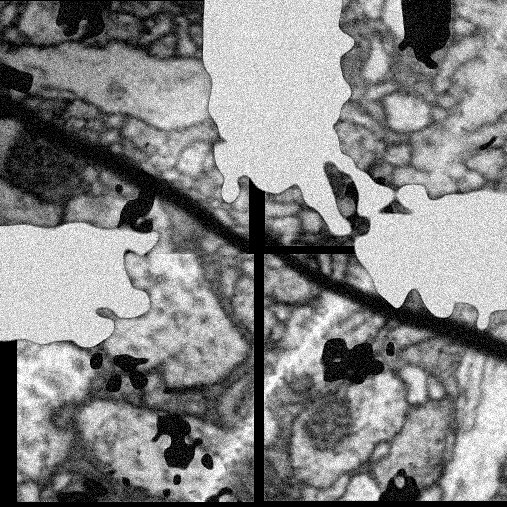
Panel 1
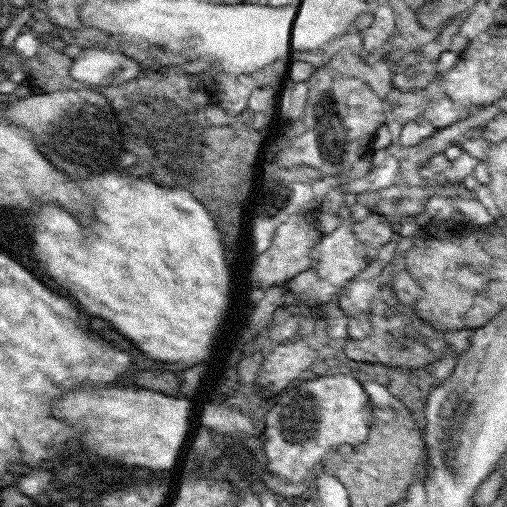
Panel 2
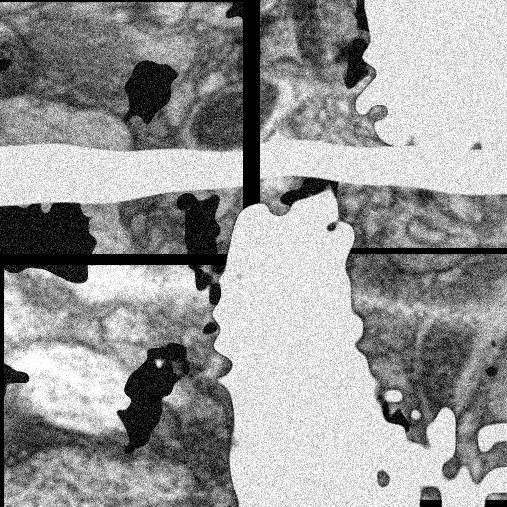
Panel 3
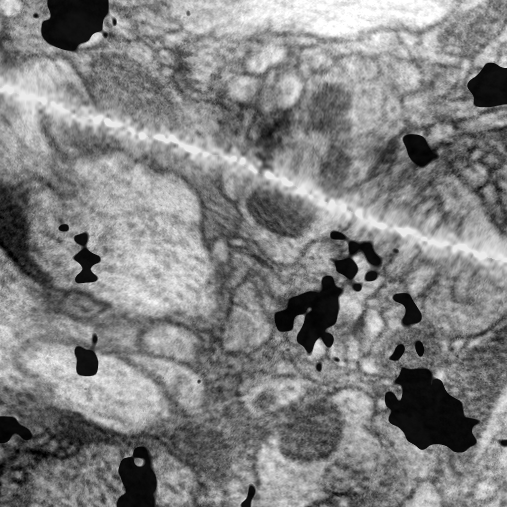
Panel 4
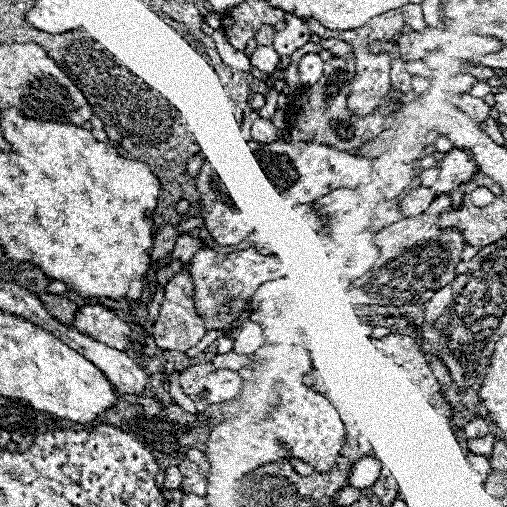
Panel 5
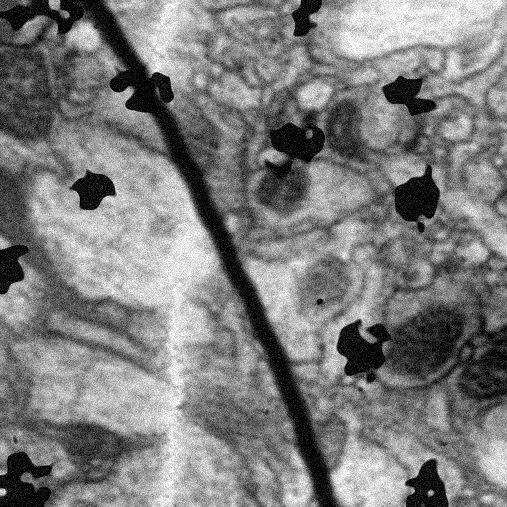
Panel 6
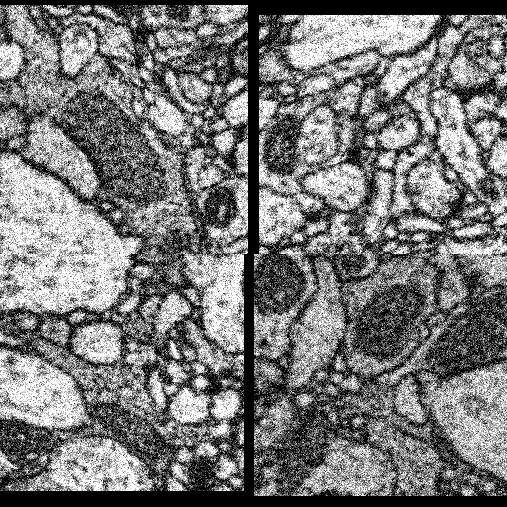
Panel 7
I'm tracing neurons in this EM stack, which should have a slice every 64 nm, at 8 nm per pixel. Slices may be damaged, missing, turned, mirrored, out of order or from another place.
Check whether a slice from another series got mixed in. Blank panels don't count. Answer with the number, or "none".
none

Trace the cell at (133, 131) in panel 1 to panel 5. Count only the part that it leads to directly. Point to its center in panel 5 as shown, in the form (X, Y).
(238, 27)

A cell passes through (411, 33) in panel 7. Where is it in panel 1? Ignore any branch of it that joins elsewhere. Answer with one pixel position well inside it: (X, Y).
(173, 94)

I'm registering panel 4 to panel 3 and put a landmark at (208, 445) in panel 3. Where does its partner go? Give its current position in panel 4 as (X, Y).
(218, 454)

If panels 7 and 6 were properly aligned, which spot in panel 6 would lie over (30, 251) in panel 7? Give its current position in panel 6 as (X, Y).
(119, 209)

